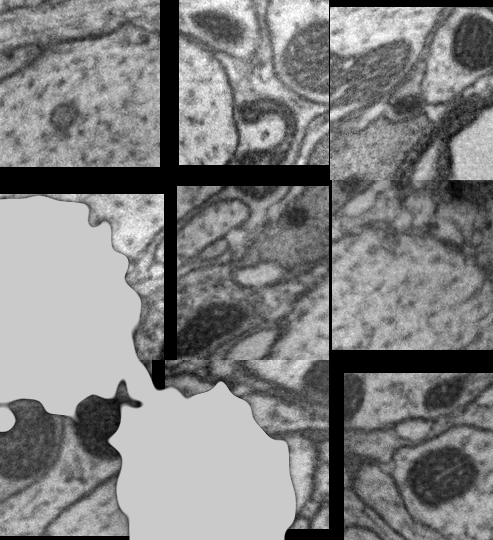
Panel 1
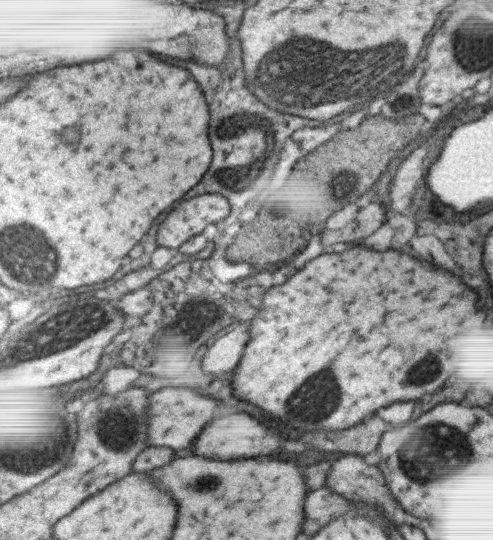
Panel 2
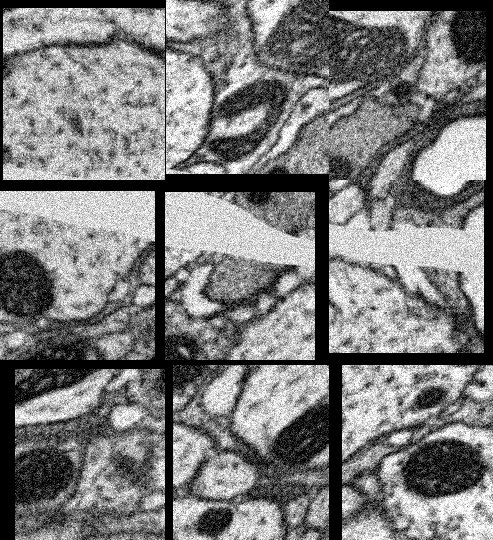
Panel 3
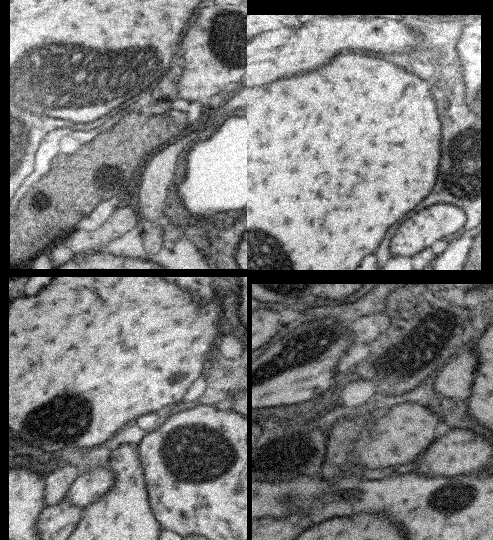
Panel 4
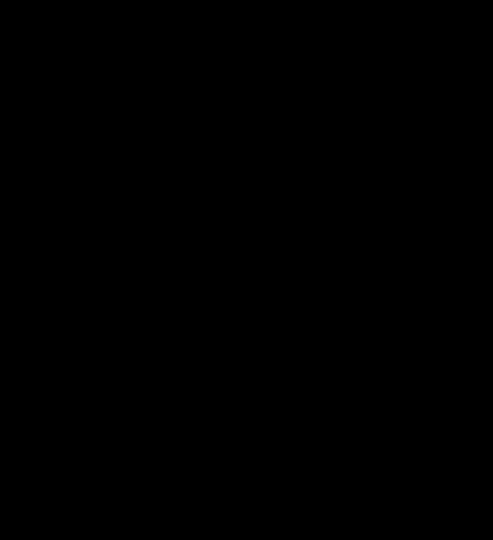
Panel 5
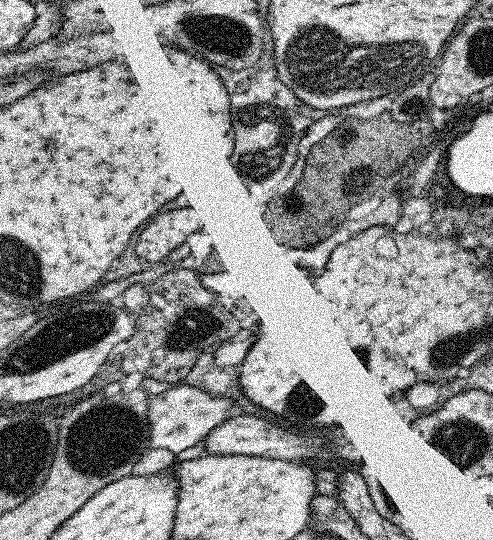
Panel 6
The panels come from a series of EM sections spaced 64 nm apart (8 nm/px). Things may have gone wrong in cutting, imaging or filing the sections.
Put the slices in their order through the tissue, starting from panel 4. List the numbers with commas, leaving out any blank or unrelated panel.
4, 3, 2, 1, 6

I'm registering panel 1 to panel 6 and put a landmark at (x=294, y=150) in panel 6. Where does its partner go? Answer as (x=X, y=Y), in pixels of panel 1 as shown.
(x=298, y=147)

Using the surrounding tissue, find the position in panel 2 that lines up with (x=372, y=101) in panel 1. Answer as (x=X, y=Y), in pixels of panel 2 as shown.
(x=370, y=97)

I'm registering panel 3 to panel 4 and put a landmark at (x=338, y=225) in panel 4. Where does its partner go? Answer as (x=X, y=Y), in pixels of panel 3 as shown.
(x=93, y=247)

